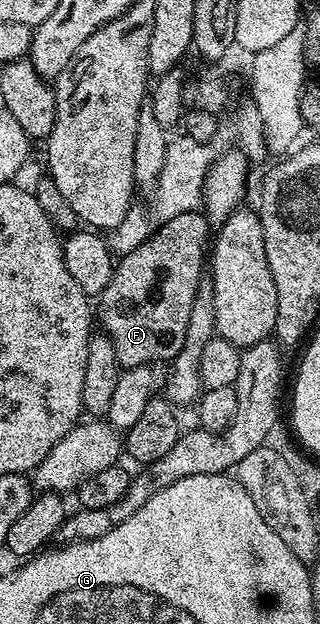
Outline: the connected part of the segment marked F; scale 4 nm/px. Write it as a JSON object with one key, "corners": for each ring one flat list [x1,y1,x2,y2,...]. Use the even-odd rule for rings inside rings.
{"corners":[[196,211,163,222,146,241,114,262,109,283,97,298,97,321,103,324,102,332,111,341,120,366,132,369,138,365,154,366,155,361,167,363,181,351,189,327,189,310,193,308,199,281,205,276,208,253,209,222]]}

